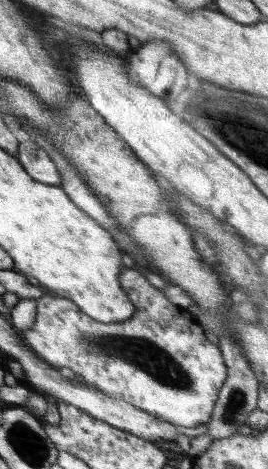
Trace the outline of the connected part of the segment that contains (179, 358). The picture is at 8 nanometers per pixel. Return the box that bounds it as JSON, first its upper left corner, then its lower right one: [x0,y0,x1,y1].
[21,267,226,427]

